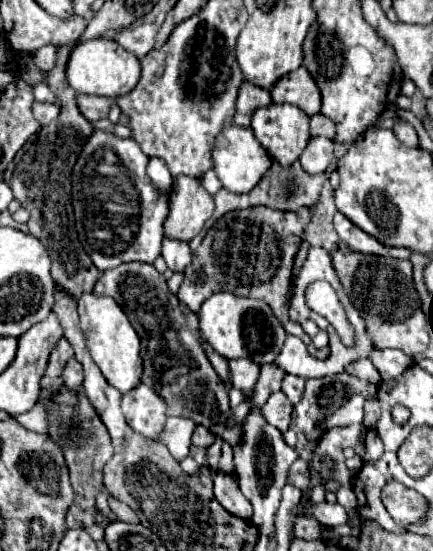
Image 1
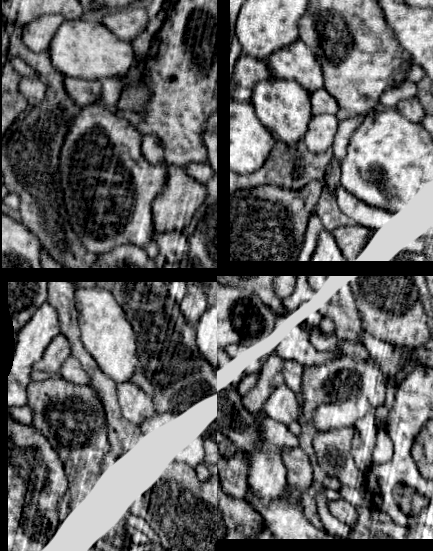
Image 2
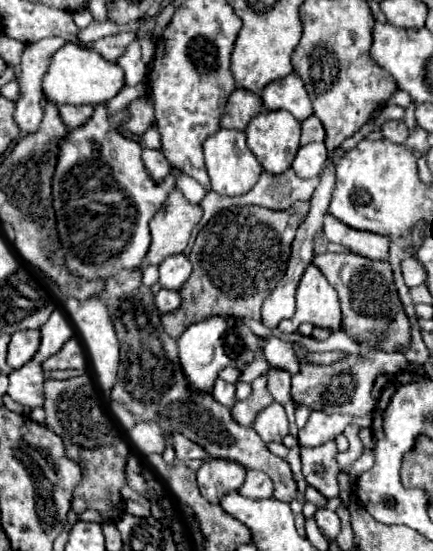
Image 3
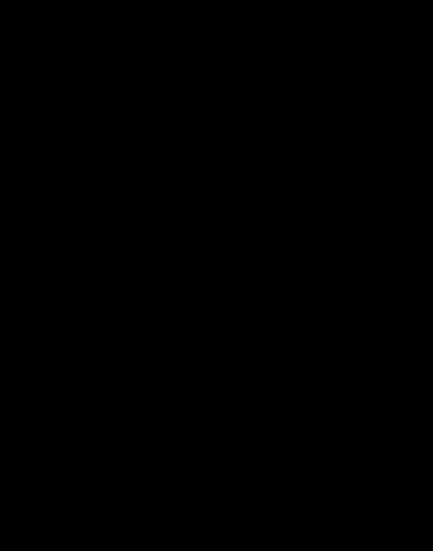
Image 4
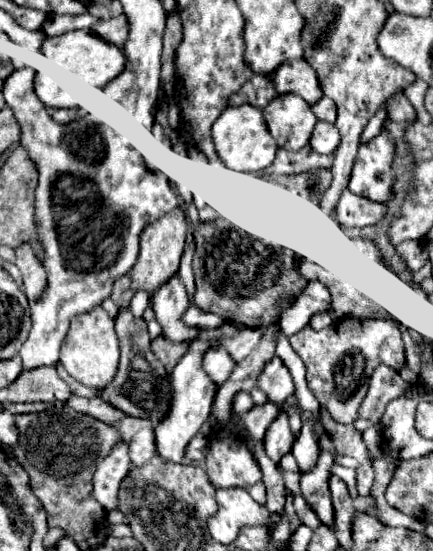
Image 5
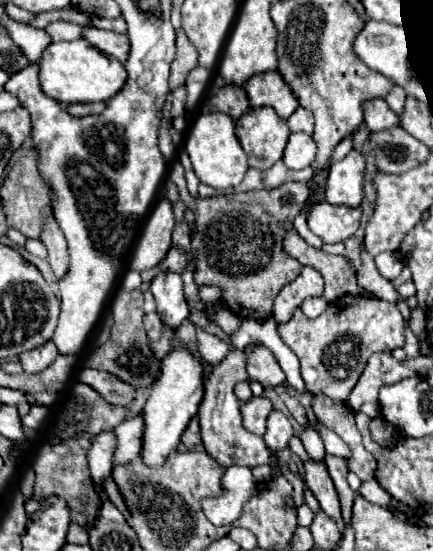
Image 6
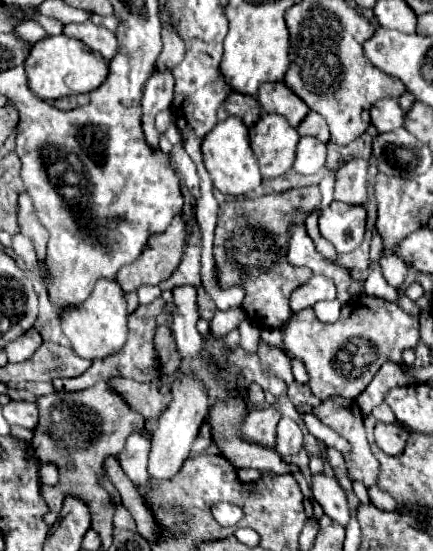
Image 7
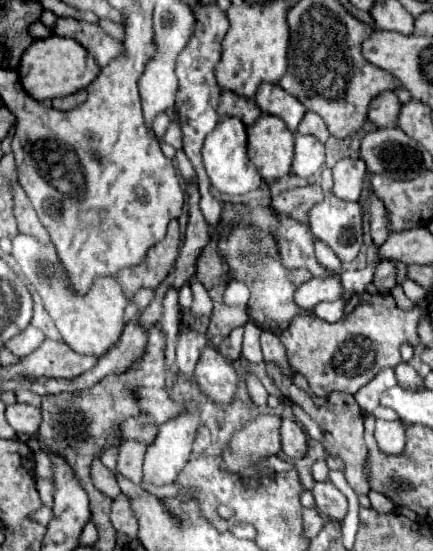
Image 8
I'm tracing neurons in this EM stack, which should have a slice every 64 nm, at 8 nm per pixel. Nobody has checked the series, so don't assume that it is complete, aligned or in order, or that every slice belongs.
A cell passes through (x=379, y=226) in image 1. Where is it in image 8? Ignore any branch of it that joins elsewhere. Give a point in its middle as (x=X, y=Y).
(x=348, y=175)

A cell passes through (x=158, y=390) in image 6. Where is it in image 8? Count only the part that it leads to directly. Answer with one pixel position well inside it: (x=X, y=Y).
(x=164, y=460)

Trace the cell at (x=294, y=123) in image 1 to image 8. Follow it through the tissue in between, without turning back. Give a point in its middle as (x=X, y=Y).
(x=270, y=141)

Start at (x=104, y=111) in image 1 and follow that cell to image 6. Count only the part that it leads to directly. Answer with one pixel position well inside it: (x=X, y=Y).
(x=82, y=109)

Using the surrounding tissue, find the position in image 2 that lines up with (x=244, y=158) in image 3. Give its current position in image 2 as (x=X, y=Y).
(x=254, y=132)

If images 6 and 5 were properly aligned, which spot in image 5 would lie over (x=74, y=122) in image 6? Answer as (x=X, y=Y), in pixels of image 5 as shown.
(x=57, y=127)

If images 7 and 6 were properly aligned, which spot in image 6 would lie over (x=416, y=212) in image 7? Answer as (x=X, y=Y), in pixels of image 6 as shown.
(x=408, y=208)

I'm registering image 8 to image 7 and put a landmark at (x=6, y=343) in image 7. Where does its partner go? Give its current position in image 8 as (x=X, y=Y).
(x=6, y=343)

